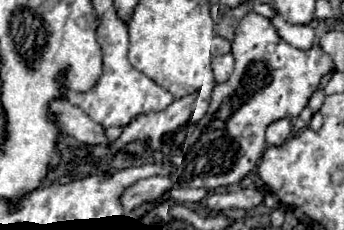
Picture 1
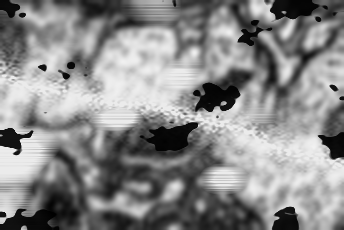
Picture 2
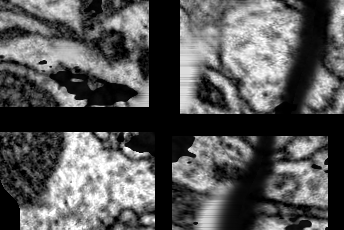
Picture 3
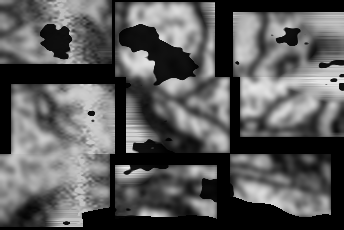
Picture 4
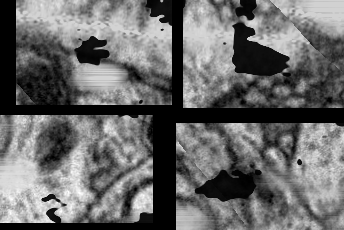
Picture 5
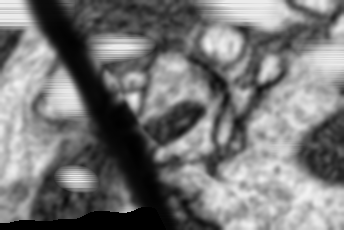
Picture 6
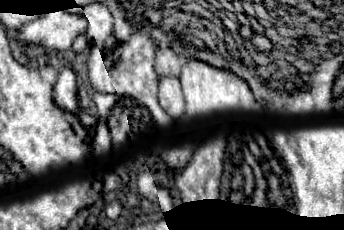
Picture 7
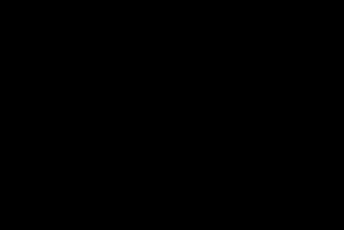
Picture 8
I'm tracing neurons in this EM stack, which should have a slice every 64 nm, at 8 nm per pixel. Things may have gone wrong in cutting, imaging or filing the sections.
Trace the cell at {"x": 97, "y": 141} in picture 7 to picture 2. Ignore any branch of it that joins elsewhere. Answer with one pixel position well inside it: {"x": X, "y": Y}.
{"x": 269, "y": 102}

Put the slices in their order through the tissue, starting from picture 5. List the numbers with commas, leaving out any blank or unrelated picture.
5, 3, 4, 1, 2, 6, 7

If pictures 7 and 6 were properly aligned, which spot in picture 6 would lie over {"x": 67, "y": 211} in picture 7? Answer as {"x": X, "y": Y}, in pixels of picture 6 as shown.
{"x": 229, "y": 224}

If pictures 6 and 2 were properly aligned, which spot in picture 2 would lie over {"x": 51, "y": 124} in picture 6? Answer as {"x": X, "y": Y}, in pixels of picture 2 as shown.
{"x": 43, "y": 128}

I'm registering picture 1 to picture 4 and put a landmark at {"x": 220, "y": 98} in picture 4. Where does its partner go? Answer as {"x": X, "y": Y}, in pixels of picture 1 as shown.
{"x": 137, "y": 91}

